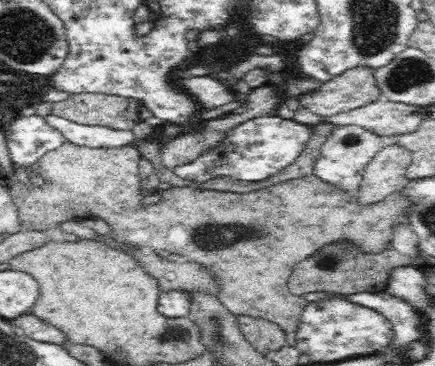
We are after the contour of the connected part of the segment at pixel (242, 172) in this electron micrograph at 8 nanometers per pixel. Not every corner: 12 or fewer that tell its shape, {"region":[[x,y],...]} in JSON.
{"region":[[258,115],[173,169],[182,179],[264,181],[312,126]]}

